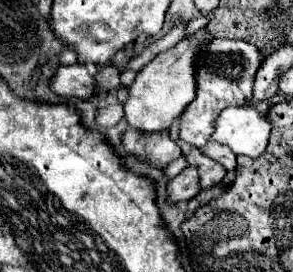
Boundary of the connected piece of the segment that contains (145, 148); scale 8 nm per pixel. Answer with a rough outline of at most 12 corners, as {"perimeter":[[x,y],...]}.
{"perimeter":[[129,128],[123,146],[129,154],[167,166],[181,156],[169,130]]}

